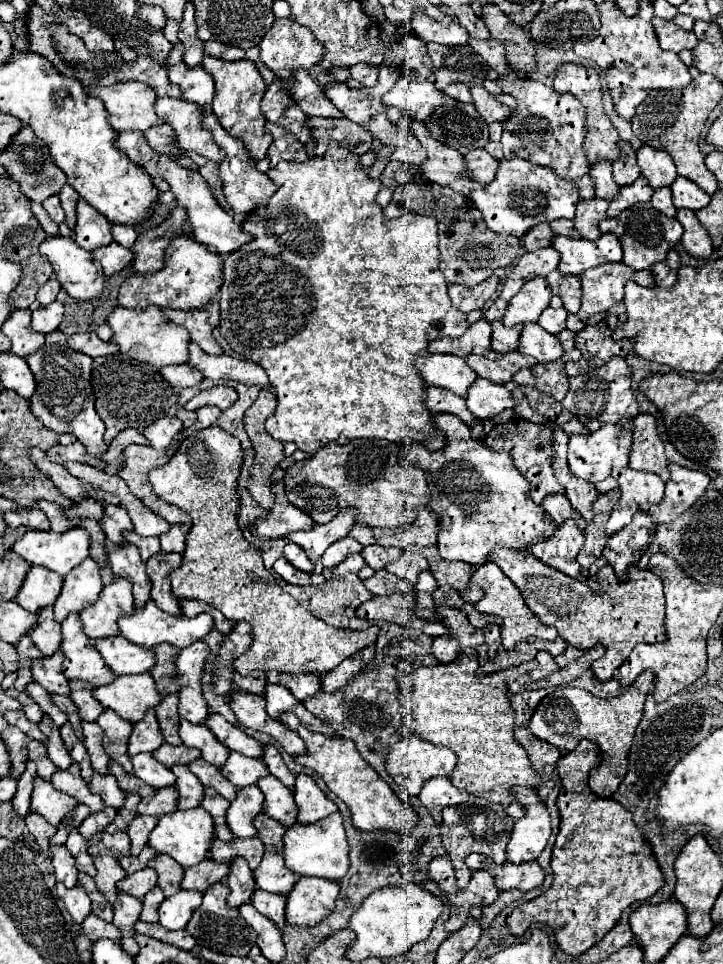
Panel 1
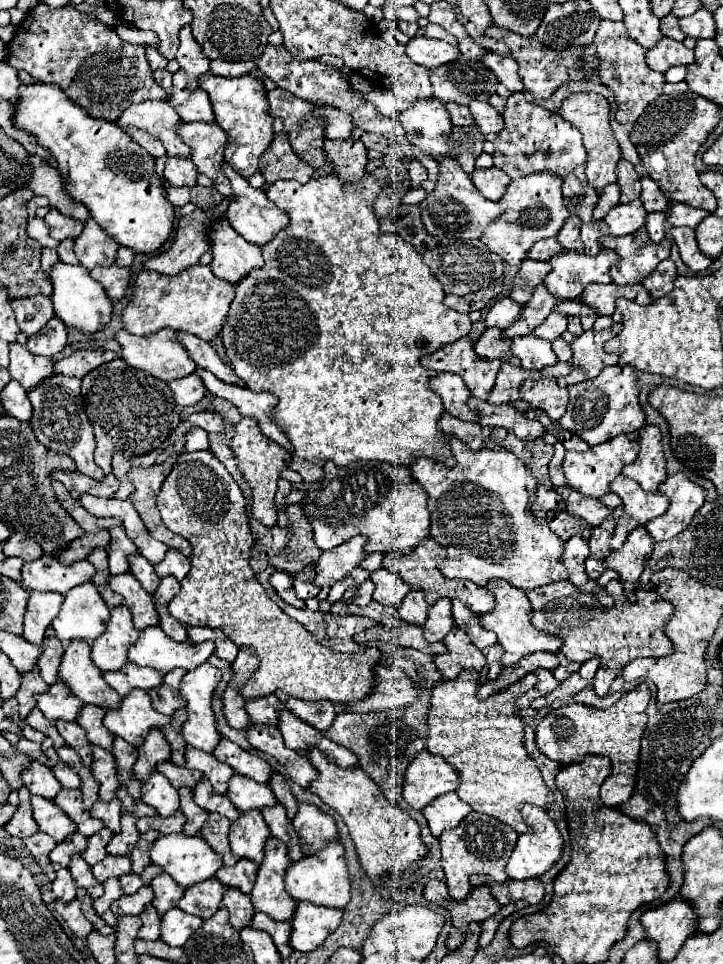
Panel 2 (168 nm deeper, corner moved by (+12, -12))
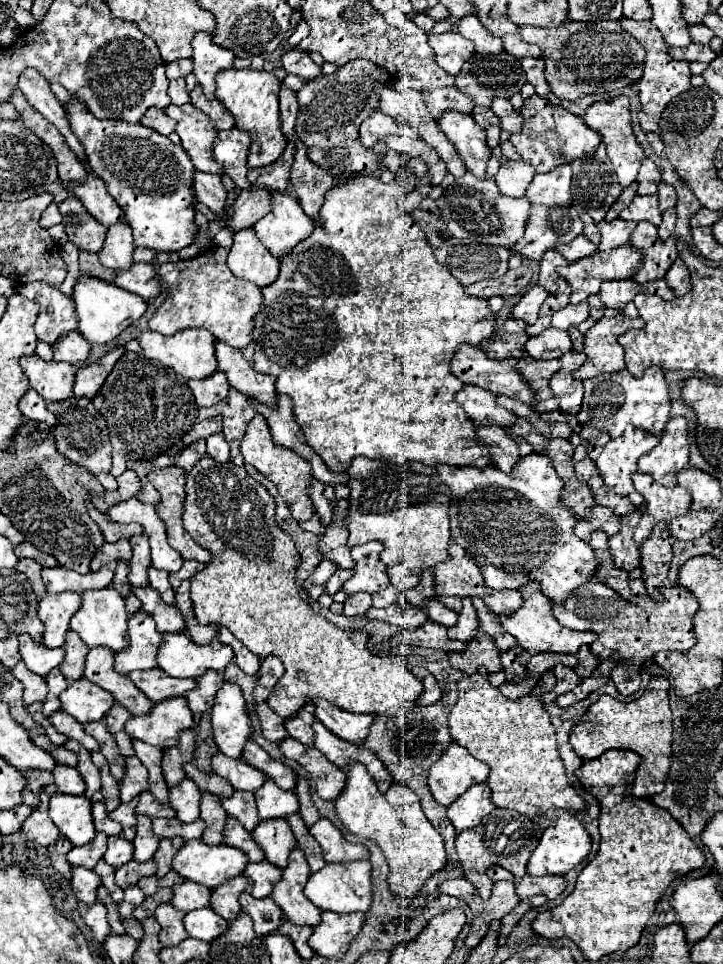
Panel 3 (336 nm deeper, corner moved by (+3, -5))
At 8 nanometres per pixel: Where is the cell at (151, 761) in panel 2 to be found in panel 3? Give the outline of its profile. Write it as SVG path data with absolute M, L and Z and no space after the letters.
M181 730L181 738L177 740L177 746L171 746L169 750L163 750L163 776L169 786L179 784L185 778L183 764L193 760L193 750L195 750L195 734L191 730Z

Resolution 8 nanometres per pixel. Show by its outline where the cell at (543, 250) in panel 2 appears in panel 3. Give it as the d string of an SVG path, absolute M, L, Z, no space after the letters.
M577 236L573 242L569 244L563 244L563 246L555 246L555 250L559 254L563 254L567 258L567 262L575 262L579 258L585 258L585 256L591 256L597 252L597 246L591 244L585 236Z

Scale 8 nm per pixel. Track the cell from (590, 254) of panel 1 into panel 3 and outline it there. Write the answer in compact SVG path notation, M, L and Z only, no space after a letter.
M625 244L609 252L597 252L591 258L581 258L567 266L559 266L557 274L565 278L573 290L569 298L571 304L579 304L587 300L587 296L597 294L603 282L631 278L641 268L641 258L641 250Z

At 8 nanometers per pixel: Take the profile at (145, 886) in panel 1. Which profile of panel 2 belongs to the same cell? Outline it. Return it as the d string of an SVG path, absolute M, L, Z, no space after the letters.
M144 887L134 895L124 895L120 901L116 901L116 905L112 905L112 913L122 917L122 915L140 915L142 909L154 899L154 891L152 887Z

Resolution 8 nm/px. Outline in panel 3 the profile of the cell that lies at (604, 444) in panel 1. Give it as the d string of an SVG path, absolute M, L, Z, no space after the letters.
M631 426L623 432L623 436L609 440L605 446L589 444L587 454L595 462L605 486L627 496L633 492L631 476L637 472L637 460L657 444L657 436Z

